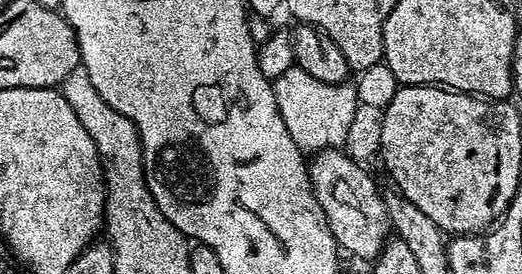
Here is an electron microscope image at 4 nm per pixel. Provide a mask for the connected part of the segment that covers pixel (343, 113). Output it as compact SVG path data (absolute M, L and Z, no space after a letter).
M297 67L284 71L284 75L277 77L272 84L284 127L288 127L288 135L292 135L296 147L300 147L303 154L313 155L344 146L348 139L348 127L359 105L353 84L320 83L320 79Z

